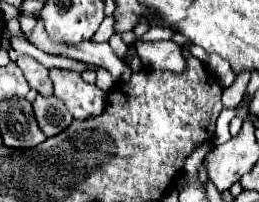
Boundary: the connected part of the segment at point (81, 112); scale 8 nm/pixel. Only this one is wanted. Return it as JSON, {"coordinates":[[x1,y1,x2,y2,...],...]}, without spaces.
{"coordinates":[[50,68,50,80,54,84,54,94,64,100,76,120,102,114,106,106,106,92,94,84,86,84,78,72]]}

